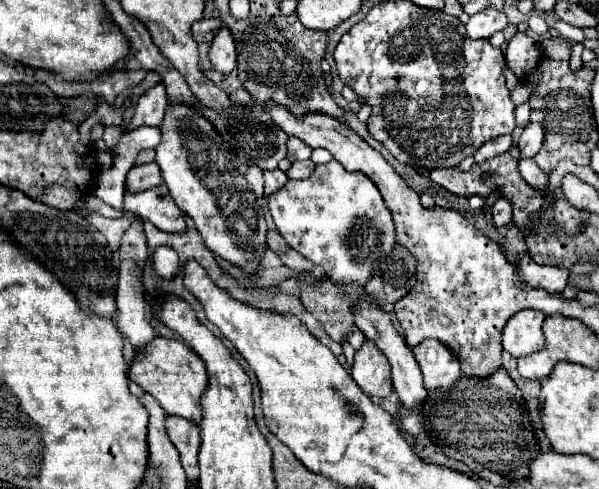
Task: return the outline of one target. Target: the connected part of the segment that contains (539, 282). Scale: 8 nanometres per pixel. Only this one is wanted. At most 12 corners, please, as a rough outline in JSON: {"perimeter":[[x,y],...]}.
{"perimeter":[[529,253],[515,255],[519,277],[535,287],[561,293],[569,273],[537,265]]}

